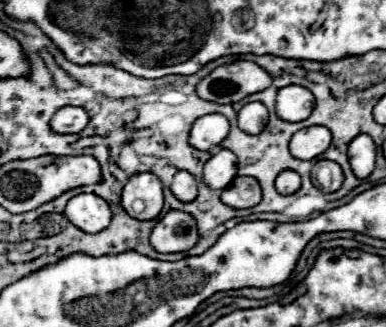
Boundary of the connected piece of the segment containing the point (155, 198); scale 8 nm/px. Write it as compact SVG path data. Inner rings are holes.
M135 174L127 180L123 188L121 204L125 212L137 220L153 220L163 208L163 186L155 174ZM141 200L145 208L141 212L133 210L133 202Z

